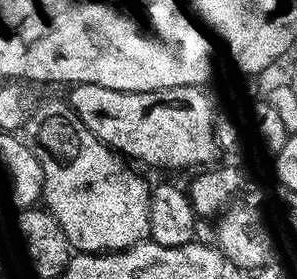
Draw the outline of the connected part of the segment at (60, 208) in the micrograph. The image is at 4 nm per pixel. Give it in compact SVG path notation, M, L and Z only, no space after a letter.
M64 99L61 100L41 100L32 105L31 111L28 113L27 119L23 124L23 139L28 144L29 149L35 154L35 158L41 167L41 200L44 207L53 215L55 222L59 222L59 226L63 230L63 234L69 239L70 249L77 252L122 252L125 248L130 248L141 243L142 240L149 236L149 194L150 185L145 185L145 180L137 172L132 172L128 168L130 165L113 149L108 148L102 140L95 134L91 134L91 130L87 130L87 126L83 126L83 122L75 114L75 110Z

